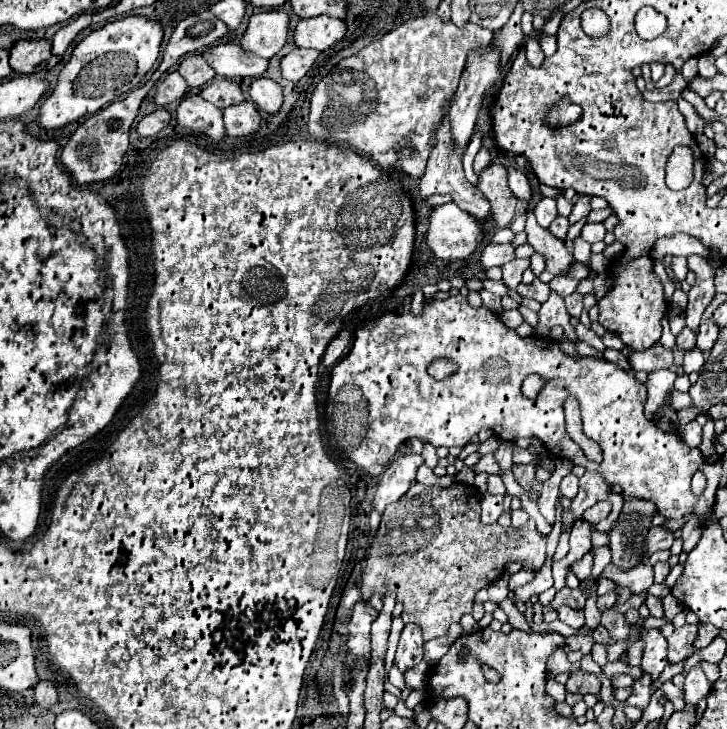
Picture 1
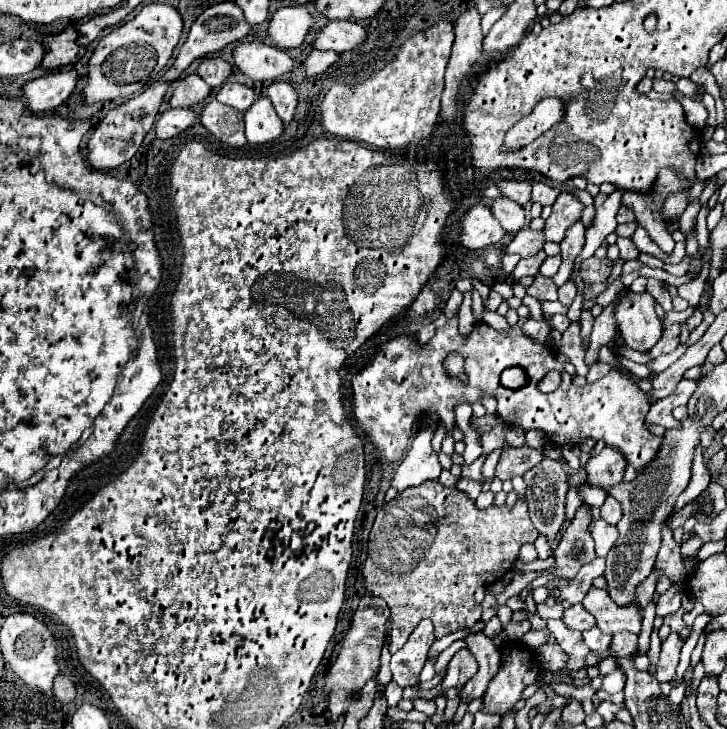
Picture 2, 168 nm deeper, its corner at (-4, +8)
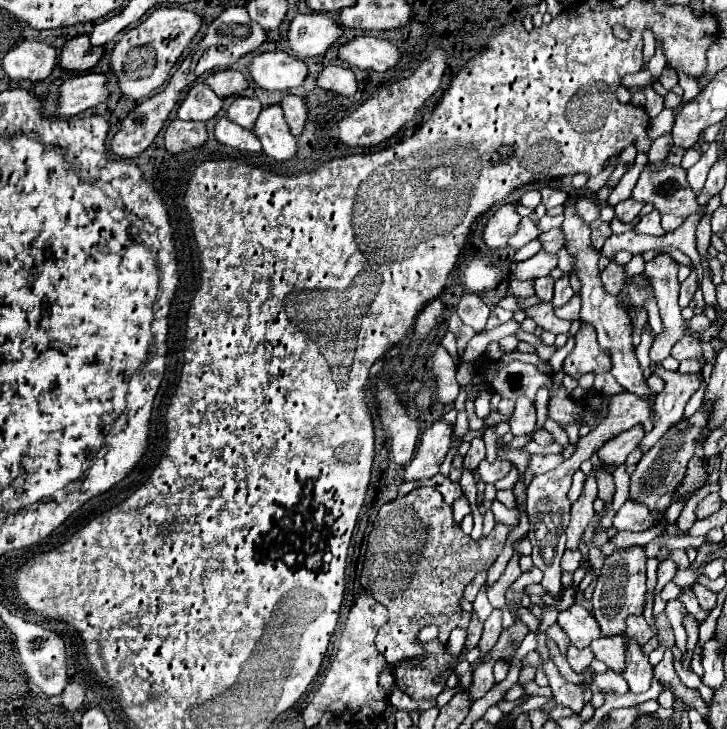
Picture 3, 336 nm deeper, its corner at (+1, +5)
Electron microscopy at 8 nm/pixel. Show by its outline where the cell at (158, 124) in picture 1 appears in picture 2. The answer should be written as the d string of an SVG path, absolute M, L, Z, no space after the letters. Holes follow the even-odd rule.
M168 109L156 121L156 137L170 139L176 137L180 131L190 129L196 123L196 113L190 109Z

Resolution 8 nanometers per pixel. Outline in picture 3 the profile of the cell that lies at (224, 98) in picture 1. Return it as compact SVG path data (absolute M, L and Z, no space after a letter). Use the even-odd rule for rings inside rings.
M237 96L237 98L231 102L229 110L227 110L227 118L229 118L231 122L235 122L235 124L247 128L247 130L251 130L251 128L253 128L253 120L259 116L261 108L263 108L263 106L261 106L261 102L259 102L255 96L253 96L253 98Z

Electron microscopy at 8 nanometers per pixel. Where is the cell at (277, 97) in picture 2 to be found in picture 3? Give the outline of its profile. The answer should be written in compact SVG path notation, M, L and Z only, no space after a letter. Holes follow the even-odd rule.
M285 96L279 106L283 108L283 114L285 114L285 122L289 124L289 130L293 136L297 136L301 130L303 130L303 124L307 120L307 106L303 102L301 96Z

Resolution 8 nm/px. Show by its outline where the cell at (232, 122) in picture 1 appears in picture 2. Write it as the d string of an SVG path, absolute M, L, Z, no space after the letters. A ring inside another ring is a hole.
M260 97L246 111L244 121L246 121L246 137L248 137L248 141L256 143L256 145L276 141L284 131L284 123L276 115L276 111L272 107L272 101L268 97Z

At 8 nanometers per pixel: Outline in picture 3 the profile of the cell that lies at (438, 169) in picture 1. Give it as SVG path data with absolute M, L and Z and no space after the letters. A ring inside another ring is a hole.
M521 218L517 232L509 238L507 244L509 244L511 248L521 248L521 246L525 246L527 242L535 240L539 234L541 234L541 232L539 232L539 228L535 226L533 220L529 220L529 218Z

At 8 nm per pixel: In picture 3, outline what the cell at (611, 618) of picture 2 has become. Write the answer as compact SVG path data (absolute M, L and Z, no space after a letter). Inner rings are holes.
M639 614L639 616L627 616L623 636L633 638L633 640L637 640L639 644L645 644L645 642L647 642L651 636L655 636L655 634L657 634L657 630L651 628L651 626L645 622L643 614Z

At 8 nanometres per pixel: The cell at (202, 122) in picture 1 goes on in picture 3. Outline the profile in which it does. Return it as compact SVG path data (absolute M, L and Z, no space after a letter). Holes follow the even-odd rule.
M225 116L219 118L215 124L215 140L225 144L225 146L237 148L237 150L261 152L261 144L259 144L257 136L253 136L251 130L245 130L239 124L233 124Z

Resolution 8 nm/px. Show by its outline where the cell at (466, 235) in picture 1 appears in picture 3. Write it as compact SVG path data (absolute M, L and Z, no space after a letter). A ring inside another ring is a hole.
M501 204L495 214L487 218L487 224L483 226L483 242L487 248L503 248L509 240L509 236L517 230L519 216L515 214L513 204Z

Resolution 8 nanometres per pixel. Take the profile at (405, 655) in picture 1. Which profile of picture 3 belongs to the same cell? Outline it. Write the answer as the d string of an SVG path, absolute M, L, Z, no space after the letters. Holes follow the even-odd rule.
M423 626L417 640L425 654L397 662L393 678L397 688L413 700L435 700L443 692L445 680L449 678L445 664L455 656L449 656L445 646L437 640L437 626Z

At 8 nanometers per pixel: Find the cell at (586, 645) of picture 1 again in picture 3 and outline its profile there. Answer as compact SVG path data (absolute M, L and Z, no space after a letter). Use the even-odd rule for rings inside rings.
M601 636L593 640L591 650L597 660L607 664L607 668L615 672L625 668L625 636Z

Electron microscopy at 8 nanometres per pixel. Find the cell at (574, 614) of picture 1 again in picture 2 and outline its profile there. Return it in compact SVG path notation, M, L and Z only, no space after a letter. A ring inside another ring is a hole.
M582 603L568 607L568 609L564 611L564 615L562 615L562 621L566 623L568 629L572 629L572 631L580 631L580 633L596 625L594 617L584 609Z

